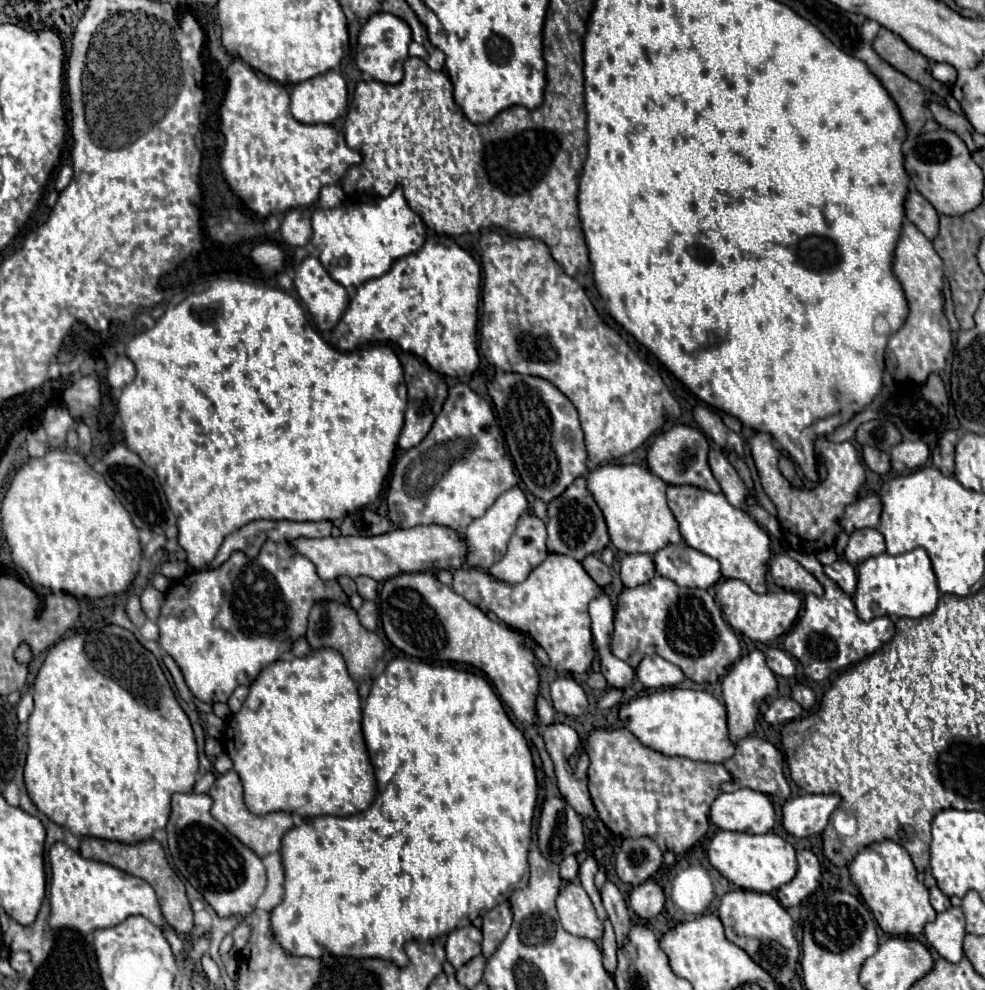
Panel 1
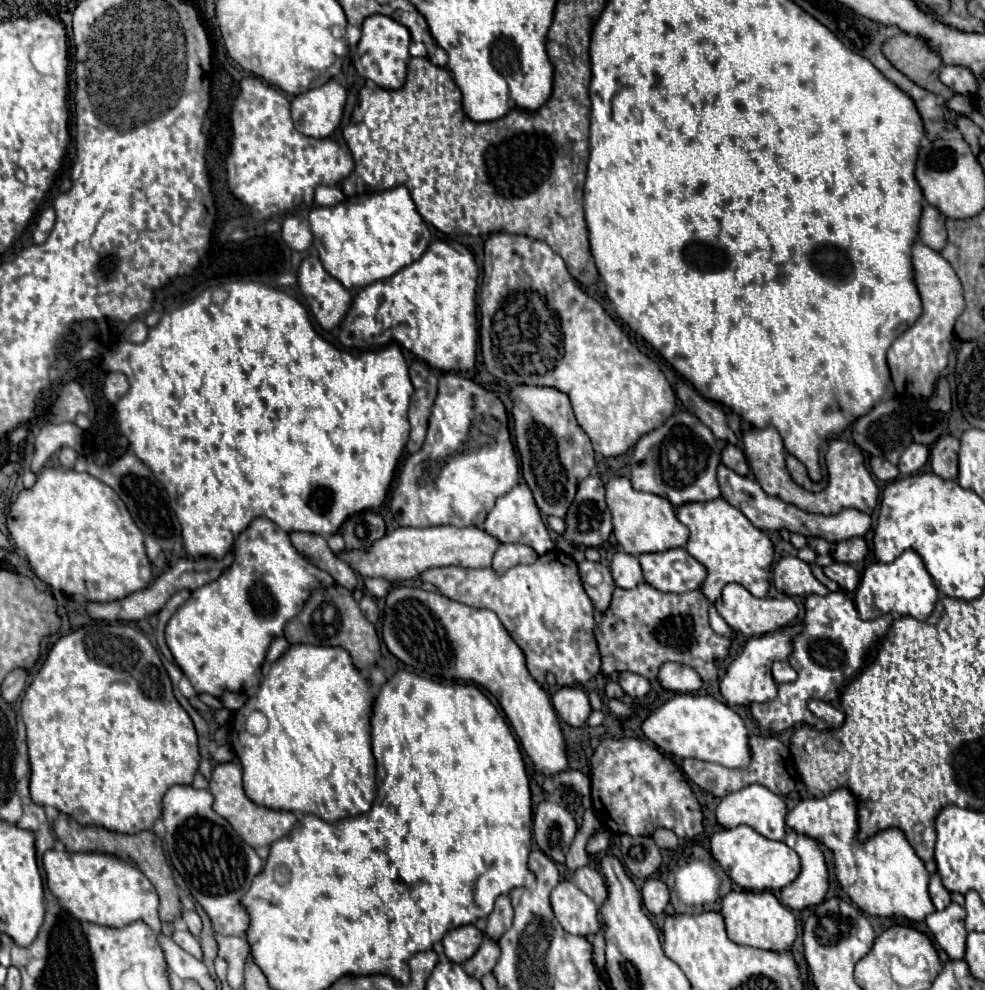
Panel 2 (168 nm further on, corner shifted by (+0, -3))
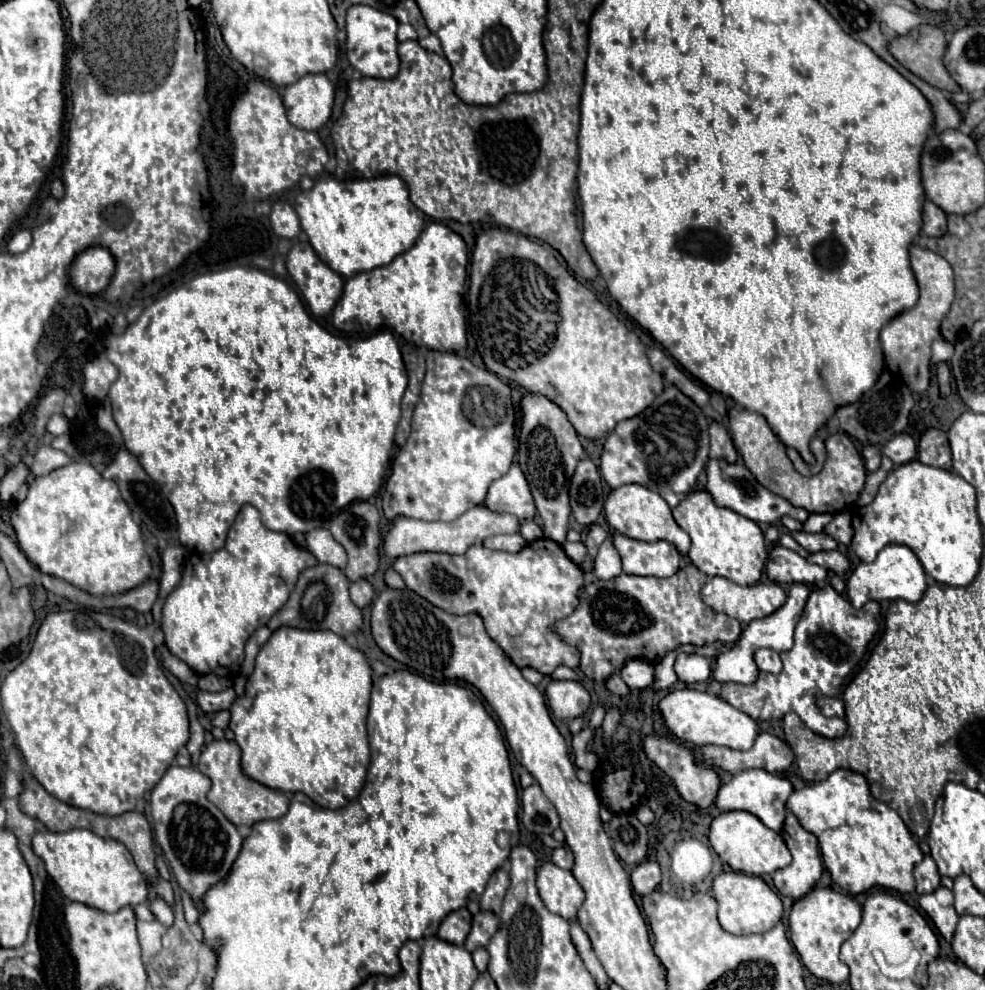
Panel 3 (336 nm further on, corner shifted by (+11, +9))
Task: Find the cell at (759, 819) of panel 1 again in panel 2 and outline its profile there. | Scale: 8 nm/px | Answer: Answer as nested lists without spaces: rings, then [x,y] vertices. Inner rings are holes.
[[[750,784],[748,788],[726,794],[716,808],[716,818],[724,828],[734,828],[734,826],[746,824],[770,840],[784,840],[786,812],[788,812],[788,808],[786,808],[786,802],[782,796],[770,792],[768,788],[764,788],[760,784]]]

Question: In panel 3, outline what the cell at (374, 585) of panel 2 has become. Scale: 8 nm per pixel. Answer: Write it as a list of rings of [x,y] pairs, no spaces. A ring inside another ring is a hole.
[[[539,538],[527,544],[521,552],[495,552],[485,546],[471,546],[463,556],[437,554],[437,552],[419,552],[411,556],[401,556],[393,562],[393,570],[399,572],[407,584],[407,588],[421,594],[431,604],[443,608],[449,614],[469,614],[475,612],[485,620],[485,628],[493,640],[503,648],[503,652],[511,658],[517,668],[531,666],[539,670],[543,676],[551,676],[557,666],[577,668],[581,652],[563,642],[557,634],[557,620],[569,616],[579,604],[579,588],[583,586],[581,568],[567,558],[561,544]]]

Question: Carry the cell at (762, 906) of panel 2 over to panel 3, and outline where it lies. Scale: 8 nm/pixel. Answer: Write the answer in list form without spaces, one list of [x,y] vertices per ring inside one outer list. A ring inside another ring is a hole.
[[[723,872],[713,880],[713,898],[719,904],[719,924],[731,934],[759,934],[771,930],[783,916],[779,894],[761,878],[741,872]]]

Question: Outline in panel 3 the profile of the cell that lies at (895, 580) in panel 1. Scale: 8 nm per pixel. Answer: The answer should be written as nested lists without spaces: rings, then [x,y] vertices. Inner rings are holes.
[[[889,544],[885,546],[873,562],[859,562],[859,566],[853,570],[853,574],[847,580],[847,596],[855,608],[861,608],[869,600],[909,600],[917,602],[921,600],[923,592],[927,588],[927,576],[917,560],[917,556],[901,544]]]

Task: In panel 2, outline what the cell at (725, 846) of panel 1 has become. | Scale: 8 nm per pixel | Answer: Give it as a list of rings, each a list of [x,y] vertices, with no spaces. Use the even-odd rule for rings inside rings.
[[[742,824],[736,828],[720,830],[710,840],[712,856],[718,860],[718,864],[724,868],[724,872],[742,888],[762,892],[762,890],[780,890],[788,886],[798,874],[800,874],[800,858],[796,856],[794,862],[794,850],[788,848],[784,842],[768,840],[762,834],[758,834],[754,828]]]

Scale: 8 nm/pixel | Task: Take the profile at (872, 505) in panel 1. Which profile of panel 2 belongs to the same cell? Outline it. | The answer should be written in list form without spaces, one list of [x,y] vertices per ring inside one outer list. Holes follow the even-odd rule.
[[[720,464],[718,468],[718,484],[720,484],[720,492],[724,496],[726,502],[730,502],[734,508],[738,508],[758,530],[762,532],[776,532],[776,530],[788,530],[788,532],[800,532],[806,538],[824,538],[828,542],[842,542],[848,538],[856,538],[856,536],[864,536],[870,530],[870,516],[864,512],[856,512],[856,510],[844,510],[836,516],[822,516],[822,514],[810,514],[804,512],[792,504],[782,502],[780,498],[768,496],[762,486],[756,480],[750,480],[746,476],[740,476],[736,472],[732,472],[730,468],[724,468]]]

